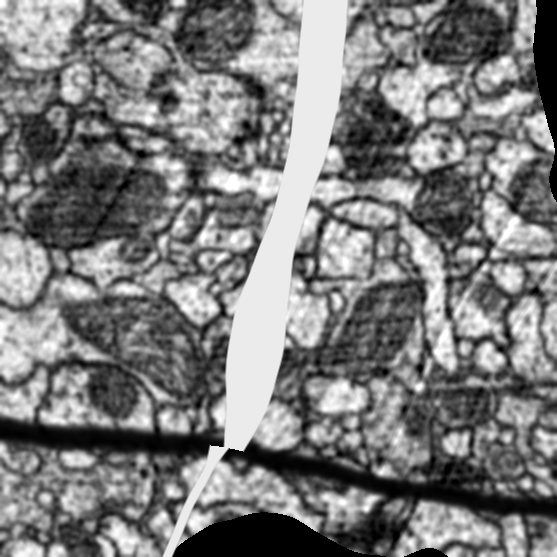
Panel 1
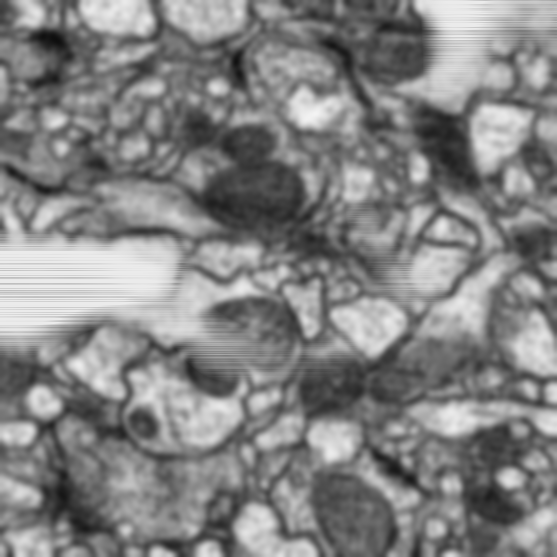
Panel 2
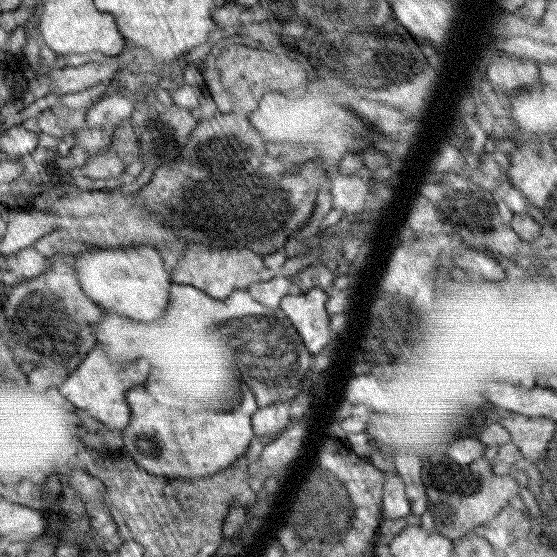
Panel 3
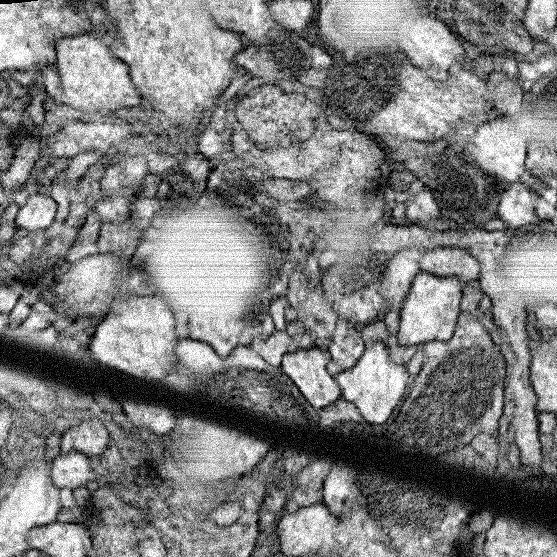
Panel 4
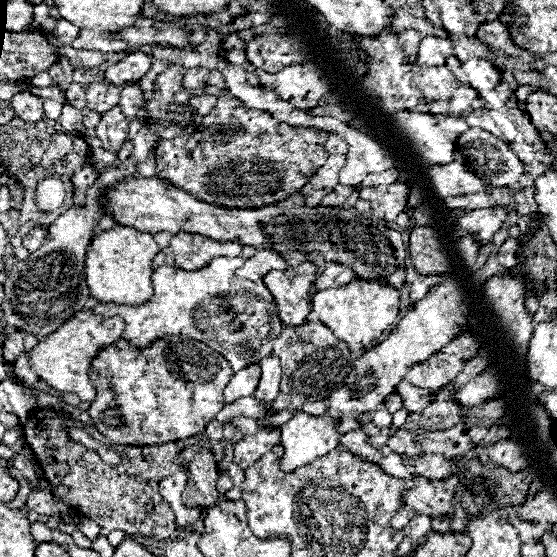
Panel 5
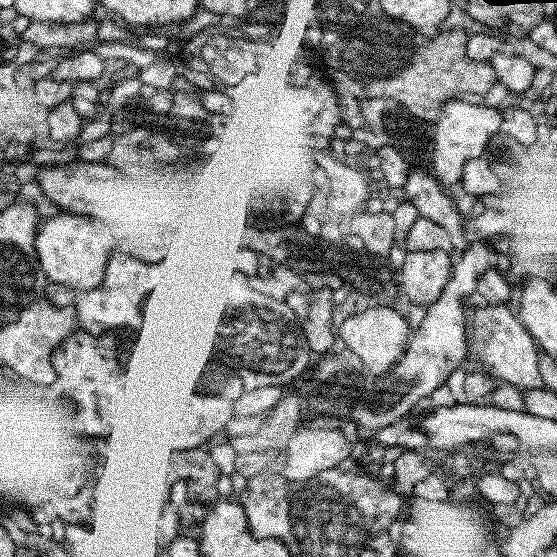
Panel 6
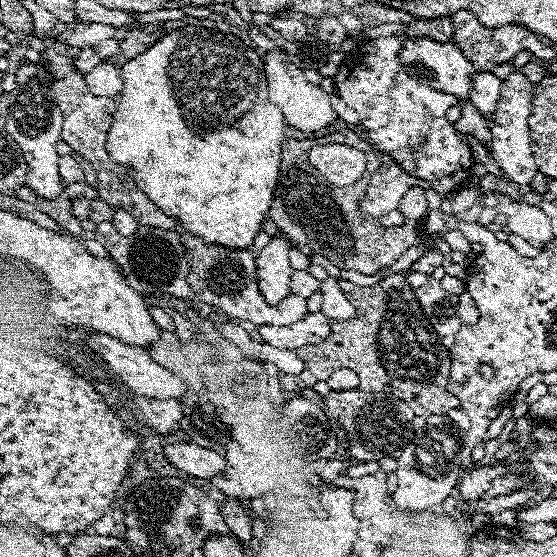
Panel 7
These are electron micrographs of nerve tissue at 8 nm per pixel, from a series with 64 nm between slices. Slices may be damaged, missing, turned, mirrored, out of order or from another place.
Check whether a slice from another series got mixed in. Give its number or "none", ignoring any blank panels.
7

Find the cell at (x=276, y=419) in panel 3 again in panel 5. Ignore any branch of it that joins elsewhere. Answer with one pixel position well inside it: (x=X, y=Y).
(x=244, y=384)

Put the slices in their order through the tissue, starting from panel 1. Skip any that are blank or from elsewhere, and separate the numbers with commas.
1, 4, 3, 2, 6, 5

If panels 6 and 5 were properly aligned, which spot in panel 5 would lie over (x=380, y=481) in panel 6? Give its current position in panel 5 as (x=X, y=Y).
(x=379, y=466)

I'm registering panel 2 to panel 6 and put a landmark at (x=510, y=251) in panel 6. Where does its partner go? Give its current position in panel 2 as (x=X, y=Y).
(x=547, y=247)

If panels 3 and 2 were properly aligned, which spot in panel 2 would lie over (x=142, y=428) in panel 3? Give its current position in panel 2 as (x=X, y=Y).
(x=140, y=407)

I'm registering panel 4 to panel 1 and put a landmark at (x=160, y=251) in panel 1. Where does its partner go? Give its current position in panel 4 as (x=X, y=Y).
(x=275, y=318)

